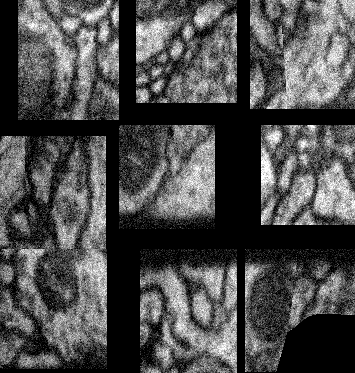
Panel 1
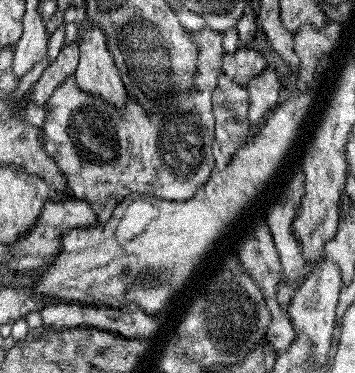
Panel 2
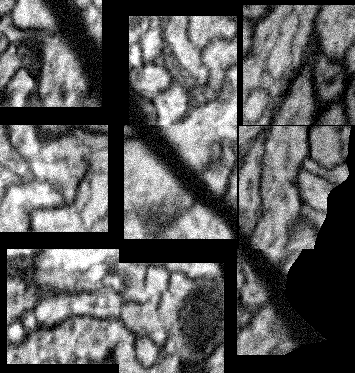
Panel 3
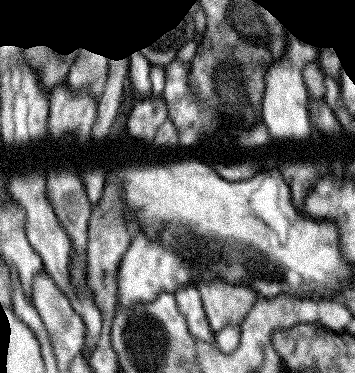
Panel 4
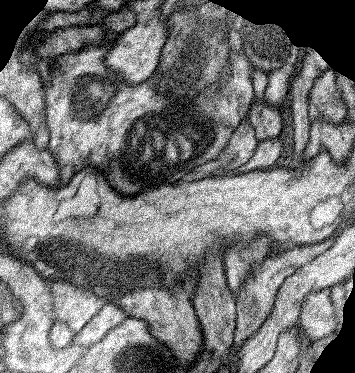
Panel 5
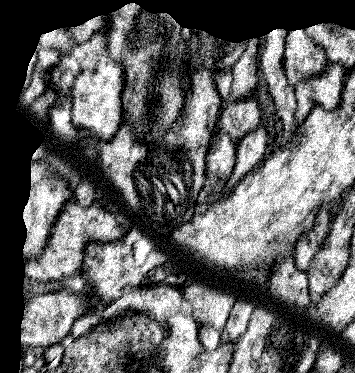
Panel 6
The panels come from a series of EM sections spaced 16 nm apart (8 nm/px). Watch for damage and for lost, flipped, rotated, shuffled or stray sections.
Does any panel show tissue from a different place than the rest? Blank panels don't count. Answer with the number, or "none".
none

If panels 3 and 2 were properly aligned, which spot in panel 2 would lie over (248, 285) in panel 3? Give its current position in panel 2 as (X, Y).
(272, 325)

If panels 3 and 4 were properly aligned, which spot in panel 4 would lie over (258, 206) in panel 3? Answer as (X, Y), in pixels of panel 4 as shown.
(50, 189)

